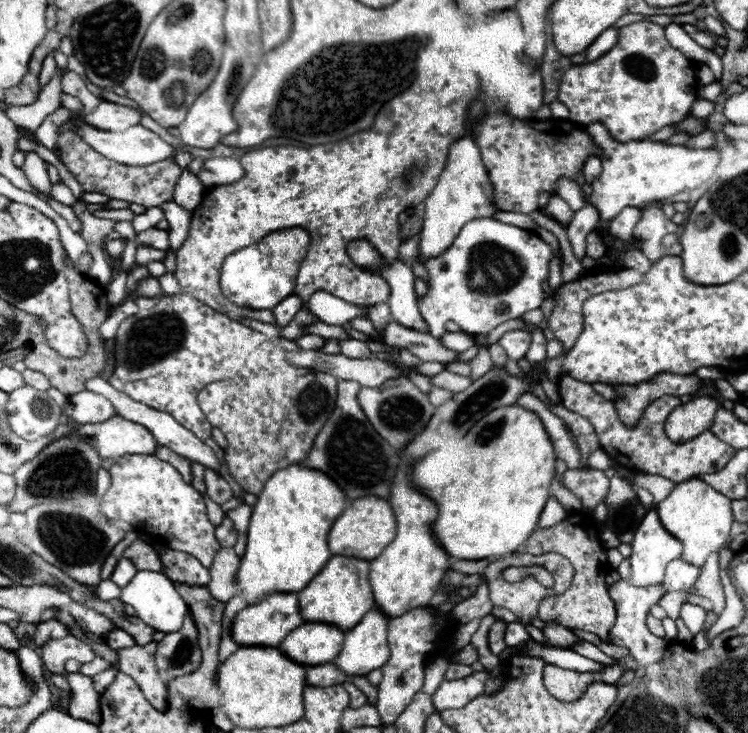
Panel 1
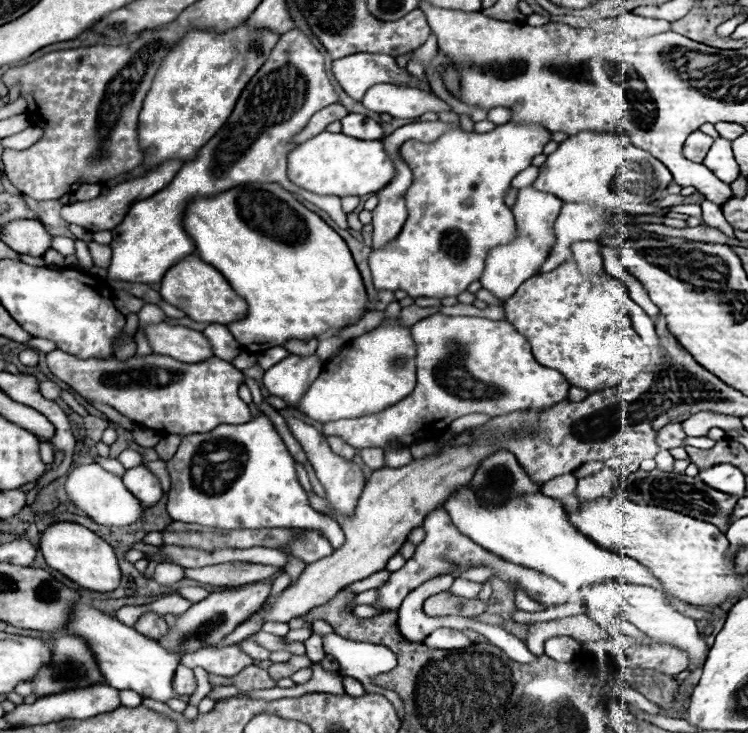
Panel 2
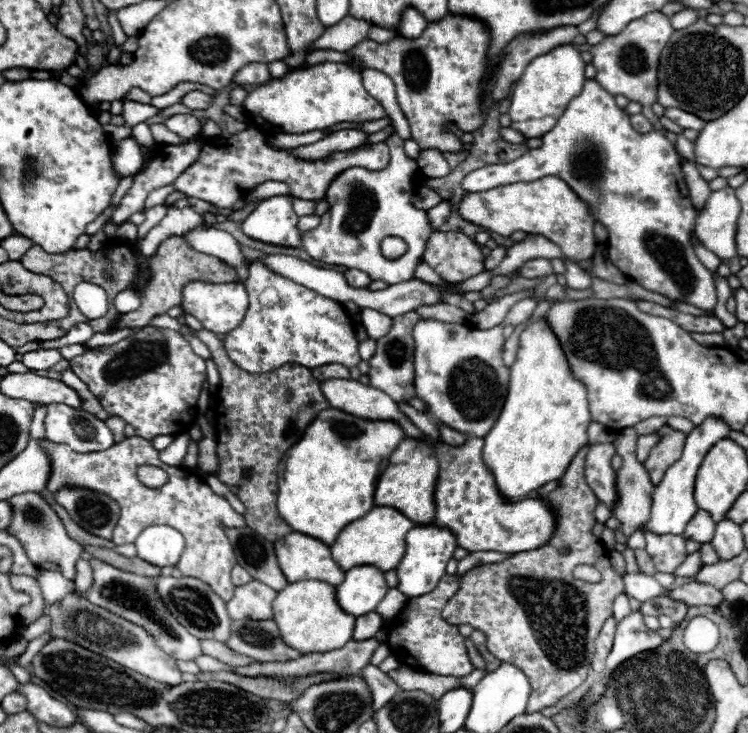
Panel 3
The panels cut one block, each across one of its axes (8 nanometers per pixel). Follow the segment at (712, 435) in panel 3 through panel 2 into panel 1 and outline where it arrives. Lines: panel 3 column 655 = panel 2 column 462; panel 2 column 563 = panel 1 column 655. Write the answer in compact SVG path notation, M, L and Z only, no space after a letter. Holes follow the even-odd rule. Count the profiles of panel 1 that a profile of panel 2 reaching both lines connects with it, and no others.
M658 508L648 510L632 540L630 582L636 586L660 584L668 562L680 556L682 556L682 544L662 526L658 518Z

